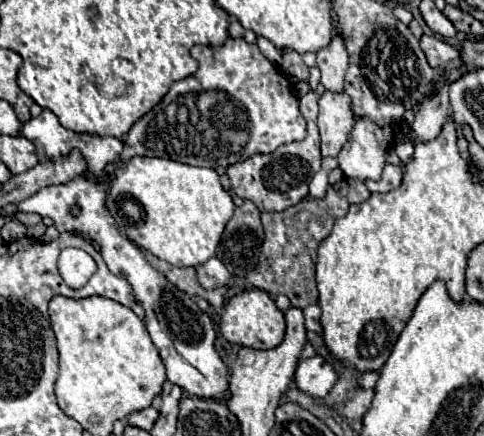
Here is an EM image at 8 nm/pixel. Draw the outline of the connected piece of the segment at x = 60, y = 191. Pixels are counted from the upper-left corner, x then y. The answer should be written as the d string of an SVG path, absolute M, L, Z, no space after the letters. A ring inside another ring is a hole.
M44 109L38 117L24 123L22 135L36 145L36 155L40 163L60 159L76 147L86 157L88 169L84 175L76 177L74 181L66 185L41 189L30 199L24 199L22 203L18 203L18 209L24 213L36 213L42 217L50 217L60 233L76 229L76 231L82 231L90 241L94 241L108 269L114 275L126 277L128 283L134 287L136 299L146 311L146 327L150 331L150 337L162 357L162 363L166 365L168 379L180 385L190 395L204 397L204 399L228 399L230 397L230 367L222 363L214 347L216 331L214 331L210 317L206 313L200 313L196 301L190 295L178 291L172 283L168 283L144 259L140 249L128 241L128 237L120 235L120 231L114 225L114 219L110 217L104 205L104 199L108 195L108 175L104 173L104 167L106 163L118 157L124 143L116 137L98 137L90 133L70 131L60 125L58 117L50 109ZM72 207L80 207L80 213L72 215Z

